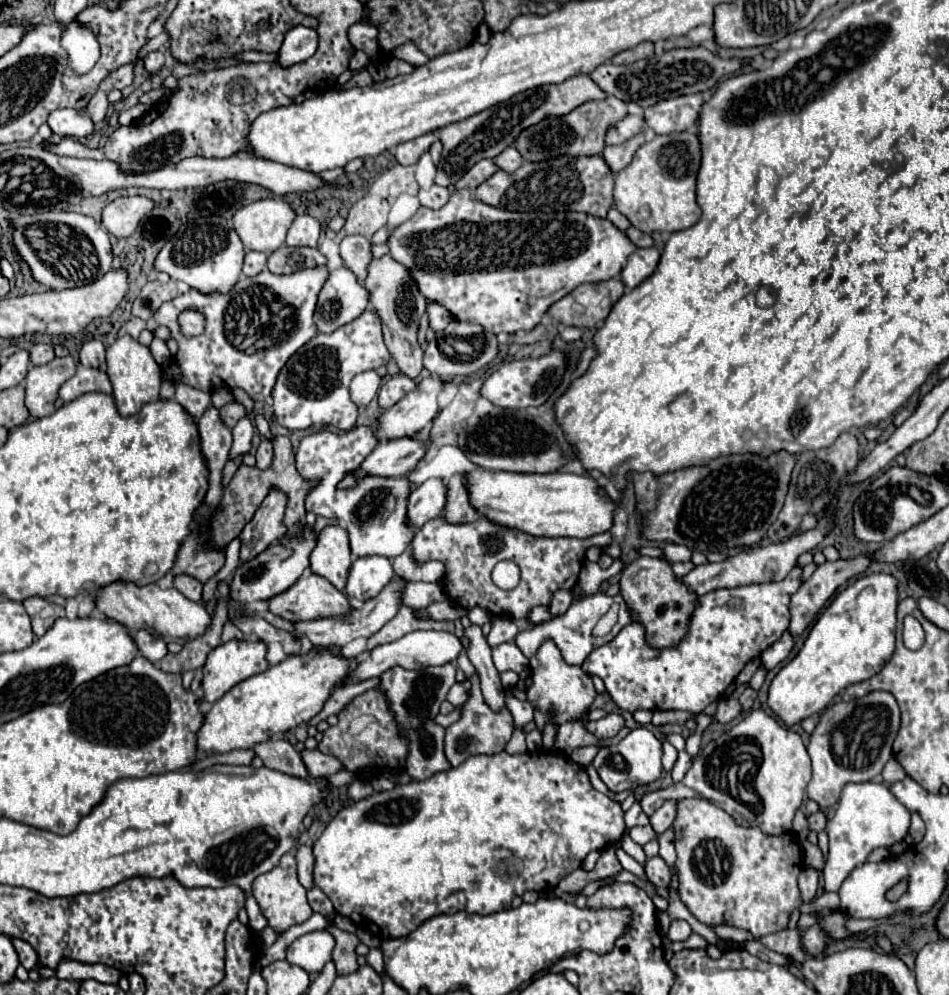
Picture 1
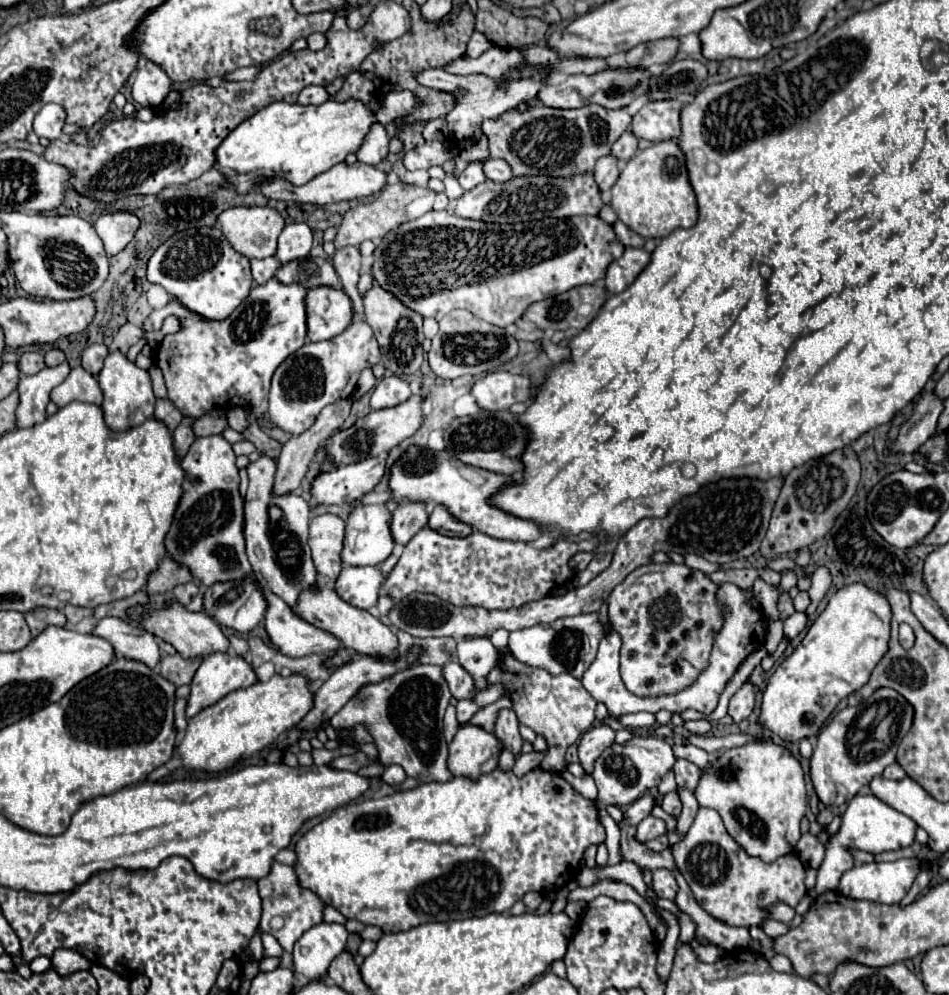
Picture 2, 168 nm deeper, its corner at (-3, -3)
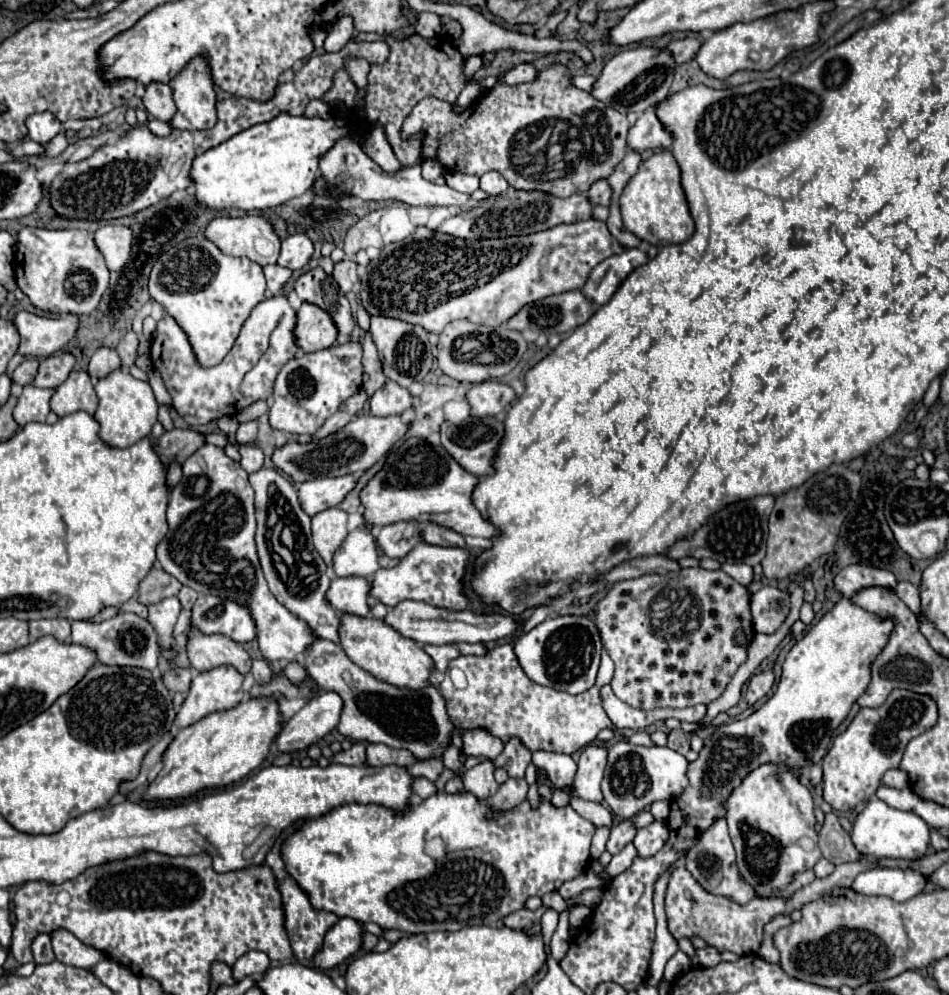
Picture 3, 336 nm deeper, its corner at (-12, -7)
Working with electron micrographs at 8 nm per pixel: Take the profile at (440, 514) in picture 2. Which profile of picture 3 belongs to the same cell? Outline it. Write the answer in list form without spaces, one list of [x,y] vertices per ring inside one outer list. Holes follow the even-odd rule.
[[[426,523],[422,527],[422,541],[428,543],[428,545],[438,545],[438,547],[466,547],[464,539],[456,533],[456,531],[450,531],[446,527],[438,527],[436,523]]]

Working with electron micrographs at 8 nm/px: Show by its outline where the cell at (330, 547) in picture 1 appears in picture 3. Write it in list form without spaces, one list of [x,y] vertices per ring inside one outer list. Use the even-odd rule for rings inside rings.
[[[338,507],[324,509],[312,517],[314,547],[326,565],[330,565],[334,551],[346,539],[346,535],[348,535],[346,525],[348,525],[348,513]]]

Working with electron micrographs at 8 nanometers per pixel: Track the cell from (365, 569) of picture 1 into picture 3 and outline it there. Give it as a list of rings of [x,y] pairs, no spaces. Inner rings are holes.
[[[340,577],[332,579],[330,589],[326,591],[326,601],[338,613],[350,613],[358,617],[368,617],[368,593],[370,581],[364,577]]]

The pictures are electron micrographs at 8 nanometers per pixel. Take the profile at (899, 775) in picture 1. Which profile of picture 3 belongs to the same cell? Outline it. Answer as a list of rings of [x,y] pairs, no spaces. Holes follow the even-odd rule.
[[[890,769],[882,777],[882,785],[892,787],[892,789],[904,789],[908,787],[908,775],[902,769]]]

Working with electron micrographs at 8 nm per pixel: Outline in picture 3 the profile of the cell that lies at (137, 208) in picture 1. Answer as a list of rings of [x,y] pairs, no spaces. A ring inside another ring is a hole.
[[[104,225],[94,233],[94,243],[102,253],[106,267],[110,271],[118,271],[130,257],[132,235],[124,225]]]

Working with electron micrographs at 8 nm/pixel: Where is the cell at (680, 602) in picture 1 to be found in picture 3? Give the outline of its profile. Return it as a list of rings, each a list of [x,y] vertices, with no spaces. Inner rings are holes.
[[[694,567],[694,569],[682,569],[680,573],[668,573],[668,575],[646,575],[640,579],[630,579],[630,581],[620,581],[620,583],[612,583],[606,597],[598,601],[596,605],[596,625],[600,629],[600,637],[602,637],[602,645],[608,651],[610,659],[614,661],[614,675],[610,679],[610,687],[614,691],[614,695],[624,701],[626,705],[634,707],[634,709],[656,709],[656,707],[670,707],[670,709],[680,709],[680,707],[692,707],[692,705],[708,705],[710,701],[718,699],[722,695],[722,691],[726,689],[726,685],[730,683],[730,679],[734,677],[734,673],[738,671],[738,667],[746,661],[748,657],[748,645],[738,645],[734,641],[736,631],[744,631],[750,643],[752,637],[752,615],[750,615],[750,595],[748,589],[742,587],[740,583],[736,583],[730,575],[726,575],[722,569],[720,571],[708,571],[702,567]]]

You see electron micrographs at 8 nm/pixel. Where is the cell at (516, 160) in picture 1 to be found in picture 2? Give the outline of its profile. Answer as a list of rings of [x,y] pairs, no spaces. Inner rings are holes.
[[[489,159],[485,161],[485,177],[497,183],[505,183],[513,177],[513,171],[505,159]]]

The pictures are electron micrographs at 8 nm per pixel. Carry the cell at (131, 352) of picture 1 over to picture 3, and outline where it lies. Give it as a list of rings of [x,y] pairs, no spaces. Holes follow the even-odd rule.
[[[118,369],[114,373],[110,373],[108,377],[100,379],[96,383],[96,397],[98,397],[98,409],[94,413],[94,419],[100,425],[100,439],[110,445],[110,447],[130,447],[136,441],[144,439],[146,435],[150,435],[152,425],[156,423],[156,415],[158,415],[158,403],[154,399],[152,387],[144,381],[134,379],[128,371]]]

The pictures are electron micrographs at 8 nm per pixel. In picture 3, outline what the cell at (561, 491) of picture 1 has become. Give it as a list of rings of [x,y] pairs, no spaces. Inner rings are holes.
[[[410,437],[400,447],[388,453],[384,467],[360,491],[366,527],[384,527],[396,521],[436,523],[460,535],[492,537],[496,529],[482,519],[478,509],[470,503],[470,491],[478,479],[450,459],[444,447],[434,447],[422,439]]]

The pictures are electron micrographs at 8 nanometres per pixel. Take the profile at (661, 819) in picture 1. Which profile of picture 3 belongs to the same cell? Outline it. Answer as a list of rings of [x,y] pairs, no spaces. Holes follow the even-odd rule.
[[[654,821],[648,827],[638,829],[632,843],[634,843],[636,851],[638,851],[638,857],[652,857],[664,847],[666,839],[668,839],[666,825],[660,823],[660,821]]]

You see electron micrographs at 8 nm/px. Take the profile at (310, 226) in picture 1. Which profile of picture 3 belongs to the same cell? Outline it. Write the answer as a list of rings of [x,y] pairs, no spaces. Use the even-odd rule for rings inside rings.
[[[296,233],[290,235],[288,239],[282,241],[282,249],[280,249],[280,257],[278,257],[278,265],[288,267],[288,269],[302,269],[310,257],[314,253],[312,241],[304,235],[304,233]]]

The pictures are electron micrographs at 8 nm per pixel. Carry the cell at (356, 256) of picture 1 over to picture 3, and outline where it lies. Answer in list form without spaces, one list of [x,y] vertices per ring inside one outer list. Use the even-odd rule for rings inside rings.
[[[340,261],[334,265],[332,277],[336,279],[342,293],[348,293],[358,287],[358,275],[356,275],[356,263],[354,261]]]

